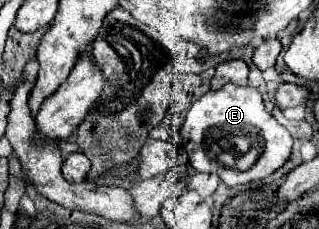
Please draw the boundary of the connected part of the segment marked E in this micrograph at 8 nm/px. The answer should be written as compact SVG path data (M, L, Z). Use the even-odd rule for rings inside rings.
M224 84L220 90L210 90L200 96L188 110L180 130L180 138L188 152L188 162L196 172L218 174L228 186L246 186L276 172L290 156L292 136L266 112L260 92L252 86ZM226 138L226 144L220 140ZM246 144L246 146L238 146ZM246 152L260 152L252 166L242 170L240 160Z

